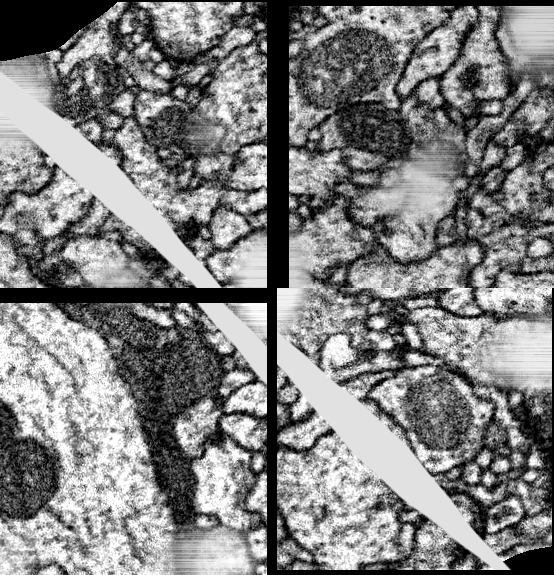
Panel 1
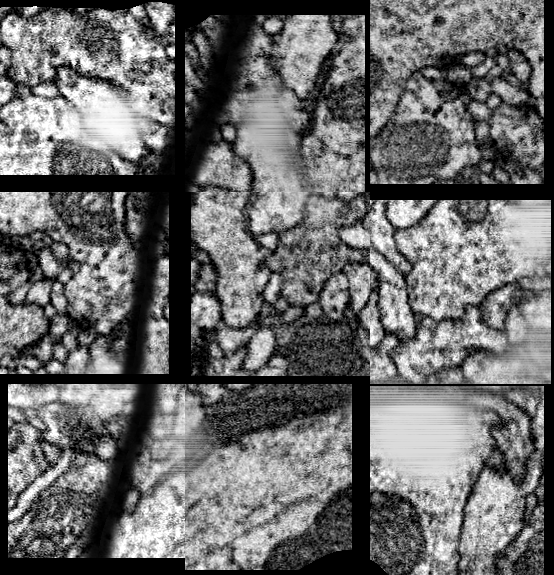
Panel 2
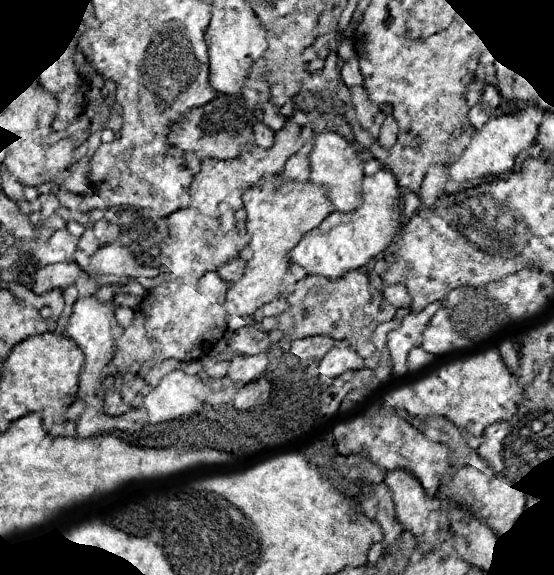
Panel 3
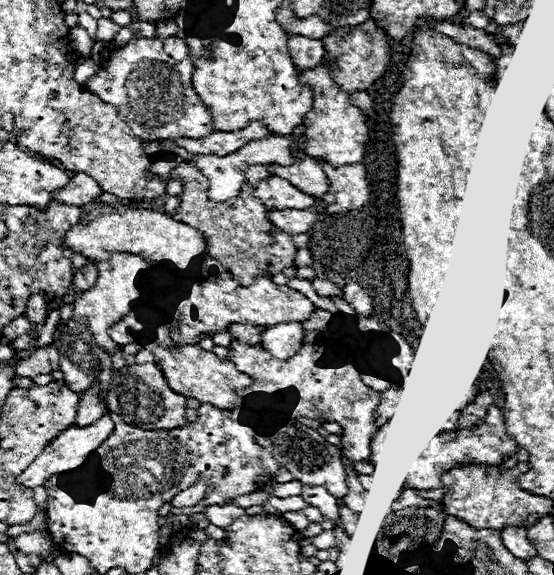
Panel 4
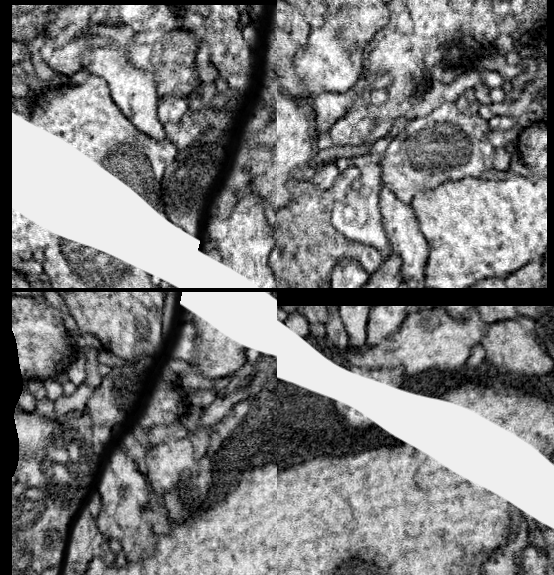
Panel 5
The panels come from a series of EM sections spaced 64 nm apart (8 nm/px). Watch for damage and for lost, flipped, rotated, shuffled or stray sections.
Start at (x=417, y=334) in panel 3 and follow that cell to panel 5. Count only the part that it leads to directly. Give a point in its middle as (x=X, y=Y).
(x=401, y=223)

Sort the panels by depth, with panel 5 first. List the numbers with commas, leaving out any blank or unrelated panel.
5, 1, 4, 2, 3

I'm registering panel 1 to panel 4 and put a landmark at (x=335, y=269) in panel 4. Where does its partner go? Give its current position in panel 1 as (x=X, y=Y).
(x=192, y=344)

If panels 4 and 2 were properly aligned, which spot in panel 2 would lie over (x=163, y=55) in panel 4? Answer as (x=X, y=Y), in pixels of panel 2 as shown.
(x=458, y=149)

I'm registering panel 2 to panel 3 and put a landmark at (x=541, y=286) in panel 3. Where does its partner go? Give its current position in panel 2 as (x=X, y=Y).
(x=436, y=85)

